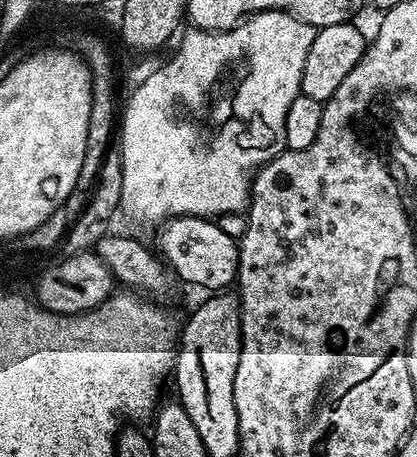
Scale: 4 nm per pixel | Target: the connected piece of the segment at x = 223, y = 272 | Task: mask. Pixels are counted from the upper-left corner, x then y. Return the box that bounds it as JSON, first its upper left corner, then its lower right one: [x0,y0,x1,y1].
[158,215,240,293]

